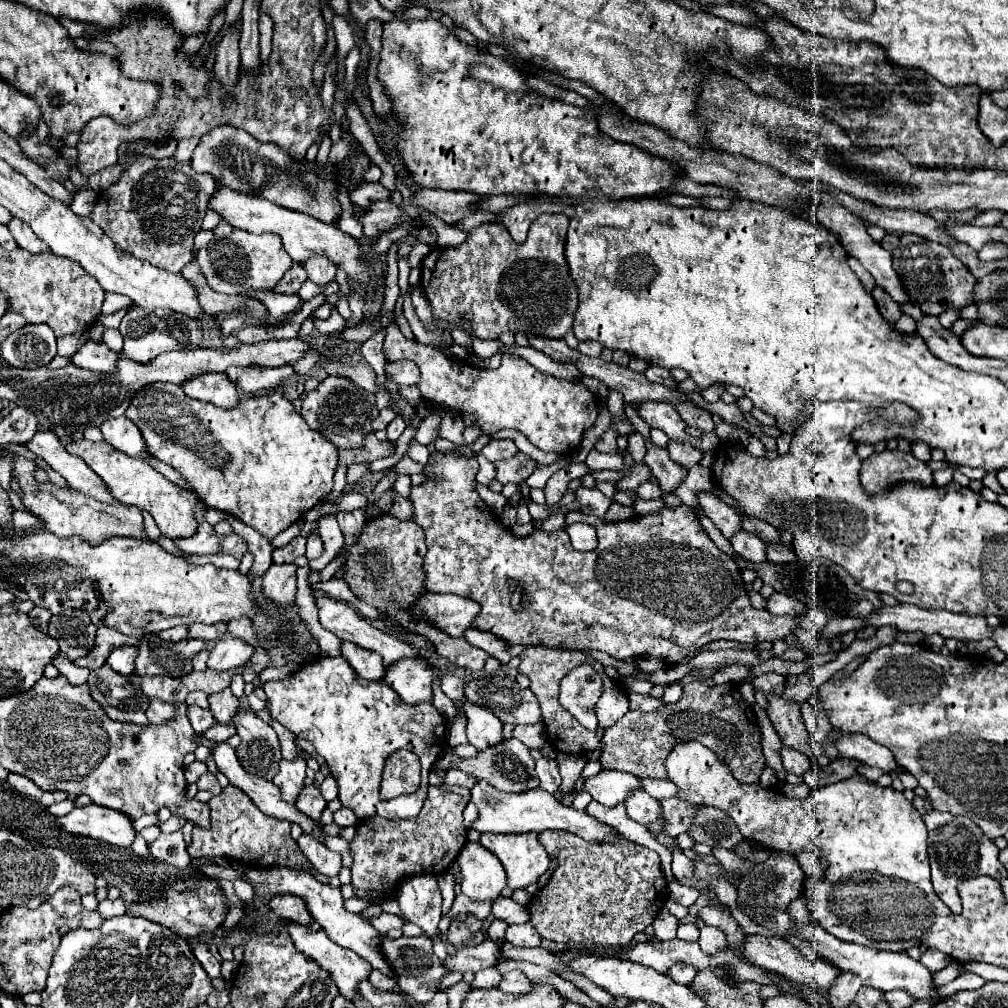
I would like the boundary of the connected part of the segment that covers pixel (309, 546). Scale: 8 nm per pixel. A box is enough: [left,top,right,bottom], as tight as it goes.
[305,534,323,559]

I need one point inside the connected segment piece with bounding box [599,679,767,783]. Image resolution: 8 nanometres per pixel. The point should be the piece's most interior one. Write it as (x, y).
(716, 716)

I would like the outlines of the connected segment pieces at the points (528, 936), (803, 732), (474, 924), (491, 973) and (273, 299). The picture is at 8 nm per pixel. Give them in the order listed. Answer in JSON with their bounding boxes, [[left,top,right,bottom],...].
[[505,923,541,947],[767,695,811,753],[447,919,483,947],[471,967,501,989],[255,291,301,319]]

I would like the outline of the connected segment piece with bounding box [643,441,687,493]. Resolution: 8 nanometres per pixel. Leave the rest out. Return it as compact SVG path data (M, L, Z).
M647 441L647 455L643 463L651 469L651 473L657 477L663 493L671 493L687 475L687 469L673 463L667 449L659 449Z

